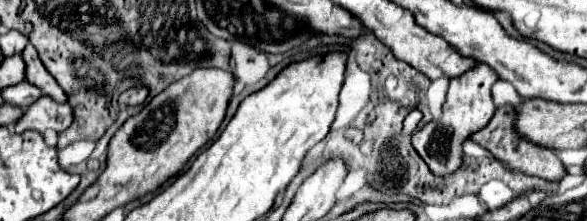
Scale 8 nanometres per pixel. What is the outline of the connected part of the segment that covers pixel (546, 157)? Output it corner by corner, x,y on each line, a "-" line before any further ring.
512,105
500,107
496,111
494,119
486,125
486,129
482,129
482,131
472,135
472,141
484,145
496,159
500,159
502,163
510,165
516,171
540,177
544,181
560,181
566,175
566,167
554,155
554,151
542,151
542,147
530,147
530,143
522,143
522,139
518,139
518,135
514,135
514,129
510,127
510,119
514,119
514,107

